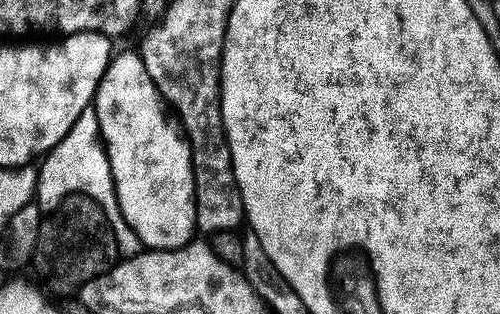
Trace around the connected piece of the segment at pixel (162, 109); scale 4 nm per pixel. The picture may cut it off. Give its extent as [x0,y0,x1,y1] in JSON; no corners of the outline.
[94,50,197,250]

